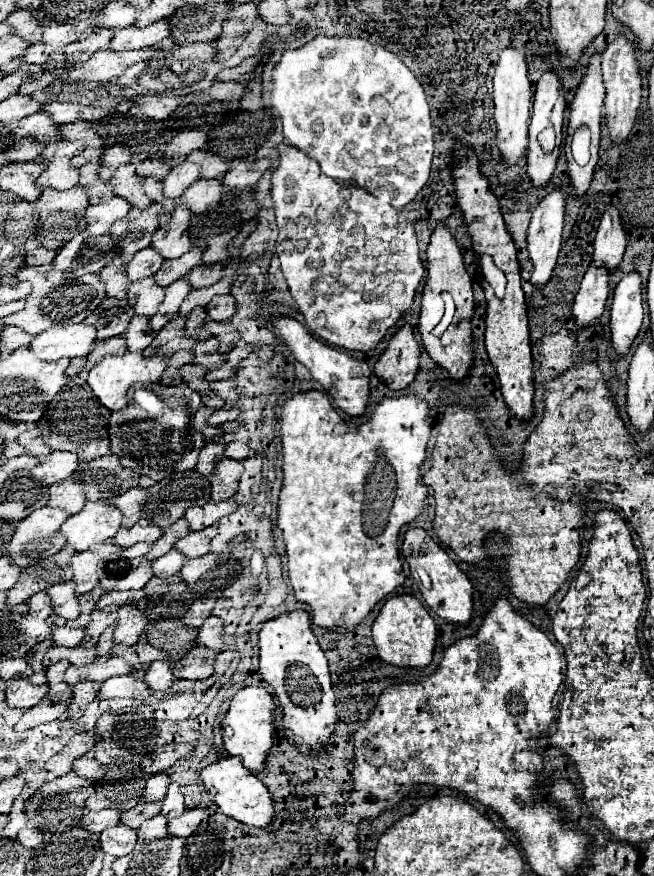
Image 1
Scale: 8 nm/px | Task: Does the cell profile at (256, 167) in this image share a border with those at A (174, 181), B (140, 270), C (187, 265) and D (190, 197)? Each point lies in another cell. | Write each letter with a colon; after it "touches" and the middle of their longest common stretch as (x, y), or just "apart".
A: apart
B: apart
C: apart
D: touches (223, 185)

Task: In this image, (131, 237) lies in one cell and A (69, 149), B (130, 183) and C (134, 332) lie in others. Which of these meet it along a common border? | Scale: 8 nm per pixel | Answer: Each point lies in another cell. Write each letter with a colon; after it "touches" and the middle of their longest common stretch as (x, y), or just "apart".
A: apart
B: touches (144, 208)
C: apart

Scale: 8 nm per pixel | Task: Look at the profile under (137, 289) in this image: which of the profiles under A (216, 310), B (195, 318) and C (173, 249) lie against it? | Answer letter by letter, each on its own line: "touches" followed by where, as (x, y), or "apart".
A: apart
B: apart
C: apart

